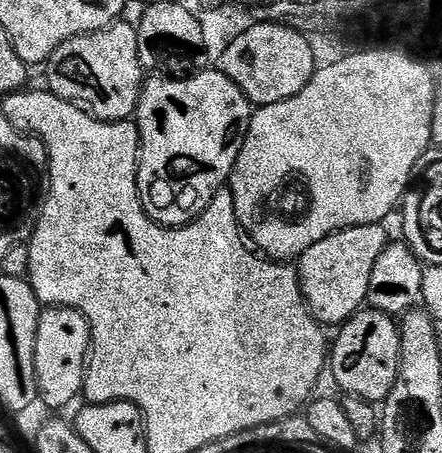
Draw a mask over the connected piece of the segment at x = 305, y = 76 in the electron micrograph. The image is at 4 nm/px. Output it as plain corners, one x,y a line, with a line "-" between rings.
270,22
254,25
219,52
218,67
256,107
274,105
286,101
286,97
294,97
294,93
302,93
317,70
309,36
293,27

